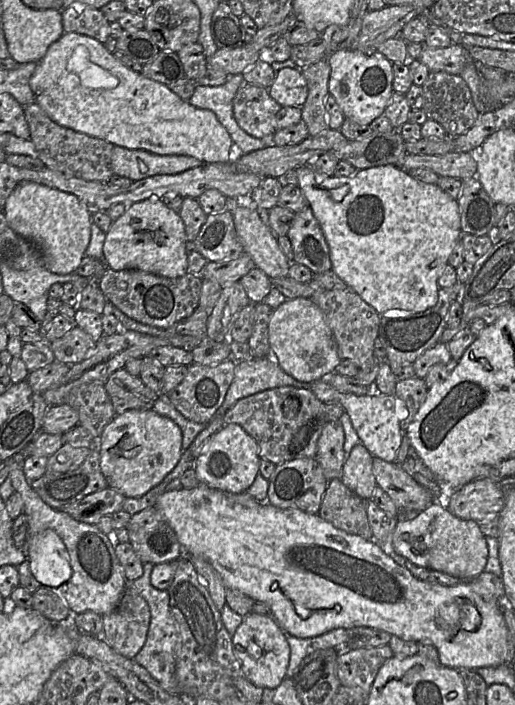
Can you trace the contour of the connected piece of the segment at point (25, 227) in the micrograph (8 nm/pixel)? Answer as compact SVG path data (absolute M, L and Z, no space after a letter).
M23 182L9 195L3 212L8 227L38 247L46 269L70 274L79 267L91 238L92 213L75 195L36 182Z

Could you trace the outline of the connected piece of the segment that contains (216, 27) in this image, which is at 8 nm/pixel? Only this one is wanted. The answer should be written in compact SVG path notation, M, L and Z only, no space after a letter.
M221 1L211 19L211 32L219 49L235 49L252 42L238 16L234 15L227 2Z

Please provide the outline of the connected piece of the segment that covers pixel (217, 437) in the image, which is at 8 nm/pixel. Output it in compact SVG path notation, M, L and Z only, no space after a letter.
M227 424L214 433L203 446L201 454L194 459L193 469L200 482L211 489L231 493L243 493L253 484L259 474L259 447L257 442L238 424Z

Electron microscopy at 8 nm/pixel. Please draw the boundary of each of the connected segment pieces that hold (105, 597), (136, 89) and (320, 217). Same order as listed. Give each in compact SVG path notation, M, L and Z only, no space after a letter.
M22 467L10 471L9 478L15 492L20 494L24 502L22 514L27 518L27 527L29 527L29 534L31 535L28 543L26 542L26 557L36 580L42 586L55 588L55 591L75 614L90 611L104 616L114 611L120 602L128 581L116 556L115 546L108 535L100 531L95 525L78 521L69 514L45 503L32 489Z
M64 32L37 64L29 81L35 102L63 127L114 146L191 156L206 164L234 158L233 141L212 111L192 106L167 85L127 68L94 38Z
M384 165L357 170L352 176L330 177L320 175L312 171L308 166L295 170L298 178L298 187L305 195L308 206L322 229L332 264L332 270L340 277L346 285L356 292L367 304L373 307L383 316L405 316L426 311L433 307L438 300L438 278L447 265L448 258L455 245L461 239L461 223L458 203L436 184L428 184L413 178L408 171L395 165Z

